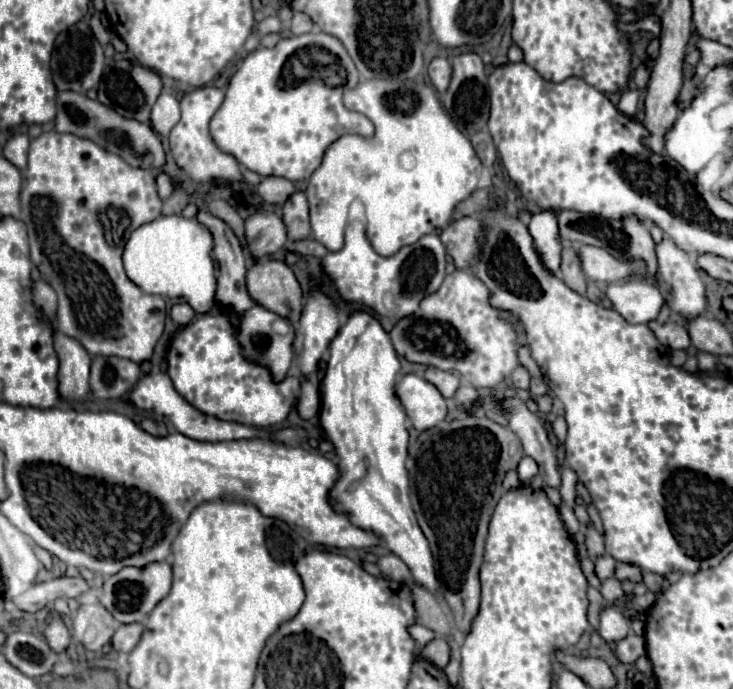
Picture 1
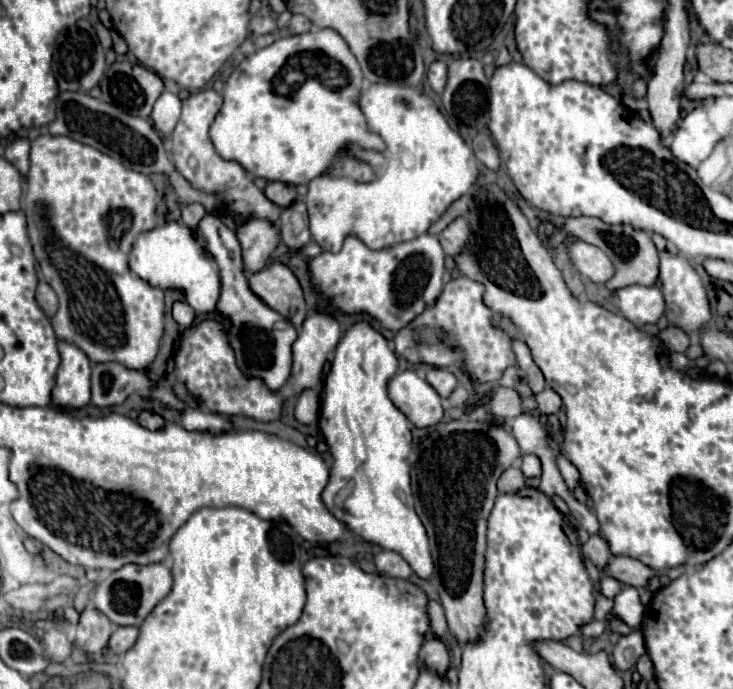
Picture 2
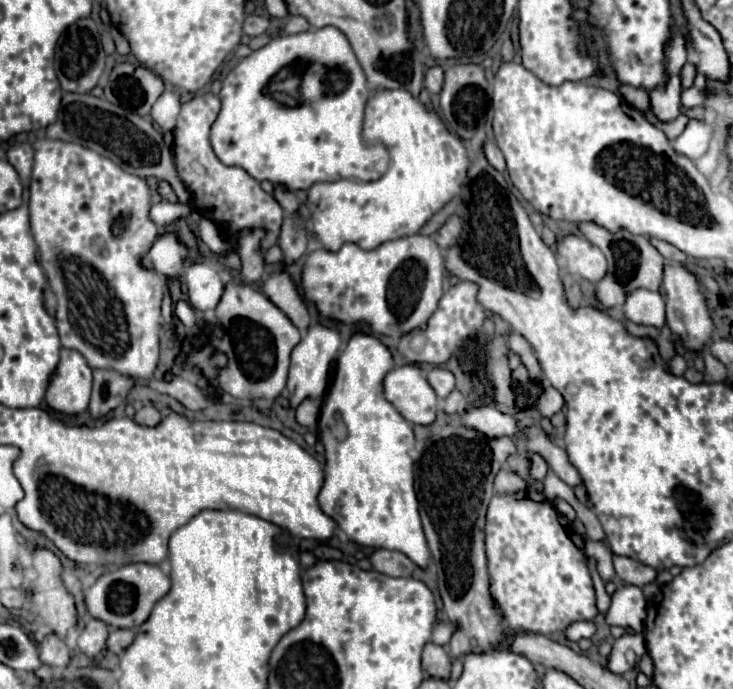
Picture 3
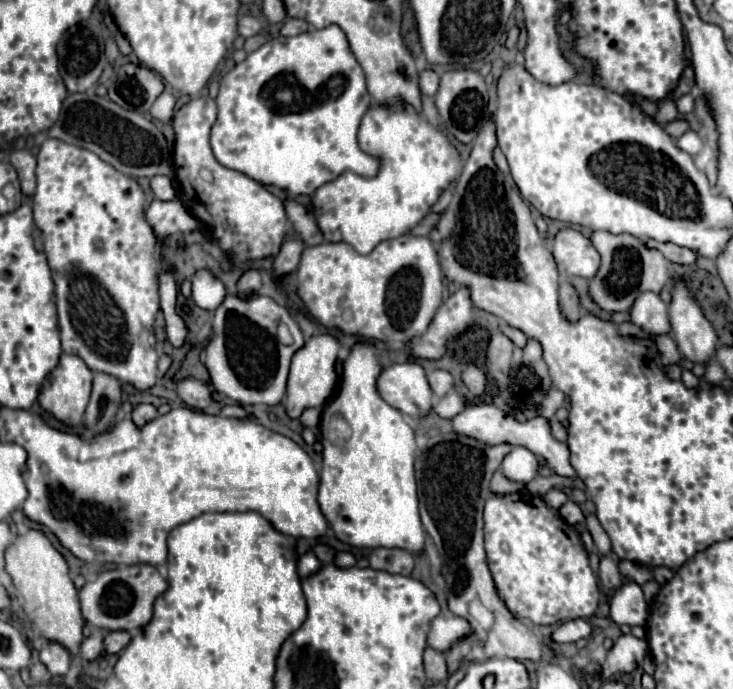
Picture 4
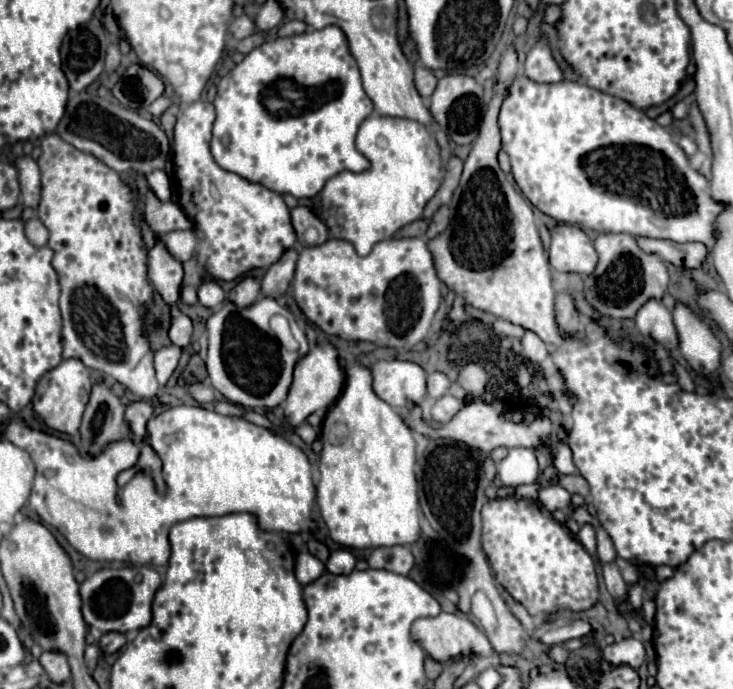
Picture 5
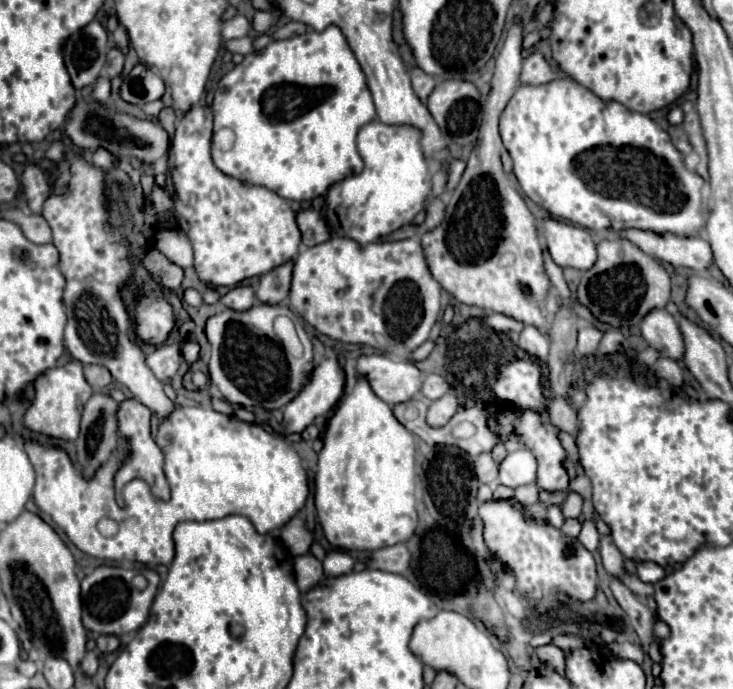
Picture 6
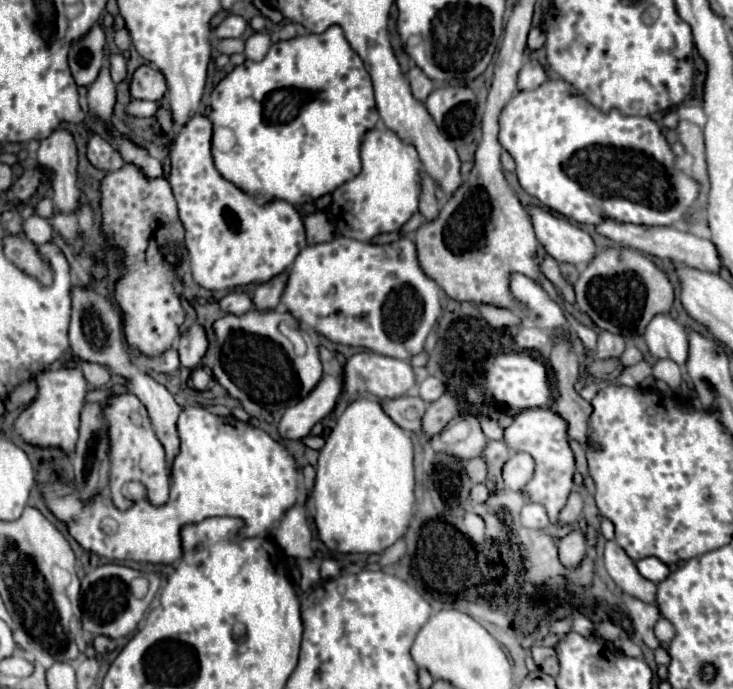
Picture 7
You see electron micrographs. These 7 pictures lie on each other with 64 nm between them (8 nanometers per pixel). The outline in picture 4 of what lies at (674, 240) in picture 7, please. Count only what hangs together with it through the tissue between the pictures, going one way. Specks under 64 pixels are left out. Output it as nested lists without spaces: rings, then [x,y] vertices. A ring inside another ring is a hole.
[[[648,240],[646,242],[650,248],[658,248],[670,262],[676,262],[676,264],[694,264],[696,260],[696,254],[692,250],[684,250],[684,248],[678,248],[676,244],[660,244],[656,240]]]

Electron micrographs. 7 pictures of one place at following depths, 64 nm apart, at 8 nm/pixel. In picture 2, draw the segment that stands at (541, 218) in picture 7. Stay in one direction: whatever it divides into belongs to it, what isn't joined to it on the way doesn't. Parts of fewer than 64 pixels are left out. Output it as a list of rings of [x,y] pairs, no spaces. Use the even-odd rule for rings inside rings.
[[[576,242],[570,246],[568,256],[570,256],[574,268],[592,282],[604,284],[612,278],[612,272],[616,272],[616,268],[612,268],[612,260],[608,260],[606,252],[602,252],[600,248],[592,246],[592,244]]]

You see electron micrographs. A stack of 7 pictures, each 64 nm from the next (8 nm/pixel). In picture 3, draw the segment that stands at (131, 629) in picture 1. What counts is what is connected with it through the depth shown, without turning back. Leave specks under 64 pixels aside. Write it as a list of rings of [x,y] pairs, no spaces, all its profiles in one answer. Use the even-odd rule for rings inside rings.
[[[118,628],[118,630],[114,630],[114,632],[108,636],[106,648],[108,648],[108,652],[122,654],[122,652],[128,648],[128,644],[132,644],[132,640],[134,640],[134,632],[132,632],[132,630]]]

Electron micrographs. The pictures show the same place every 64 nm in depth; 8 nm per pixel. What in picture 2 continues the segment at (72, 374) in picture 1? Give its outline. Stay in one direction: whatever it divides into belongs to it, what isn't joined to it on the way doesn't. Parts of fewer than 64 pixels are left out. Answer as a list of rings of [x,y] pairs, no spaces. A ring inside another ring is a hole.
[[[58,340],[58,352],[60,352],[60,368],[56,374],[56,386],[52,390],[52,402],[58,406],[70,406],[70,408],[82,408],[90,402],[90,360],[76,348],[74,344],[68,344],[66,340]]]

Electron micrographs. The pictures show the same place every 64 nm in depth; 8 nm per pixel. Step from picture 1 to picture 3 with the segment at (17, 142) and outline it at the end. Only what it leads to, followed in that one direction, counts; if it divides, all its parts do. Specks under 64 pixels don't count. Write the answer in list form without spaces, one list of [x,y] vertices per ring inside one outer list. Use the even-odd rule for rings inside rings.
[[[22,142],[22,144],[16,144],[12,146],[6,156],[8,156],[8,162],[16,168],[16,172],[20,174],[24,186],[28,186],[28,180],[30,180],[30,172],[32,172],[32,146],[28,142]]]

